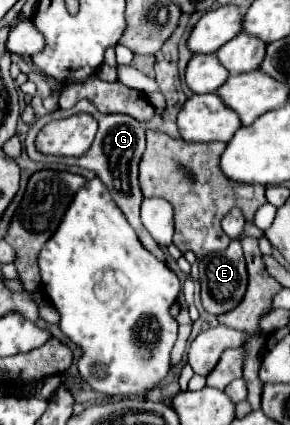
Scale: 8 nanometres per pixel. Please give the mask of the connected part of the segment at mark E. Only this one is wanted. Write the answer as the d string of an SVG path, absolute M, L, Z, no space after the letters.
M233 240L223 252L213 252L201 258L199 262L199 276L201 276L201 300L203 308L211 314L223 314L233 310L247 288L247 270L245 270L245 260L243 260L243 250L241 242Z

